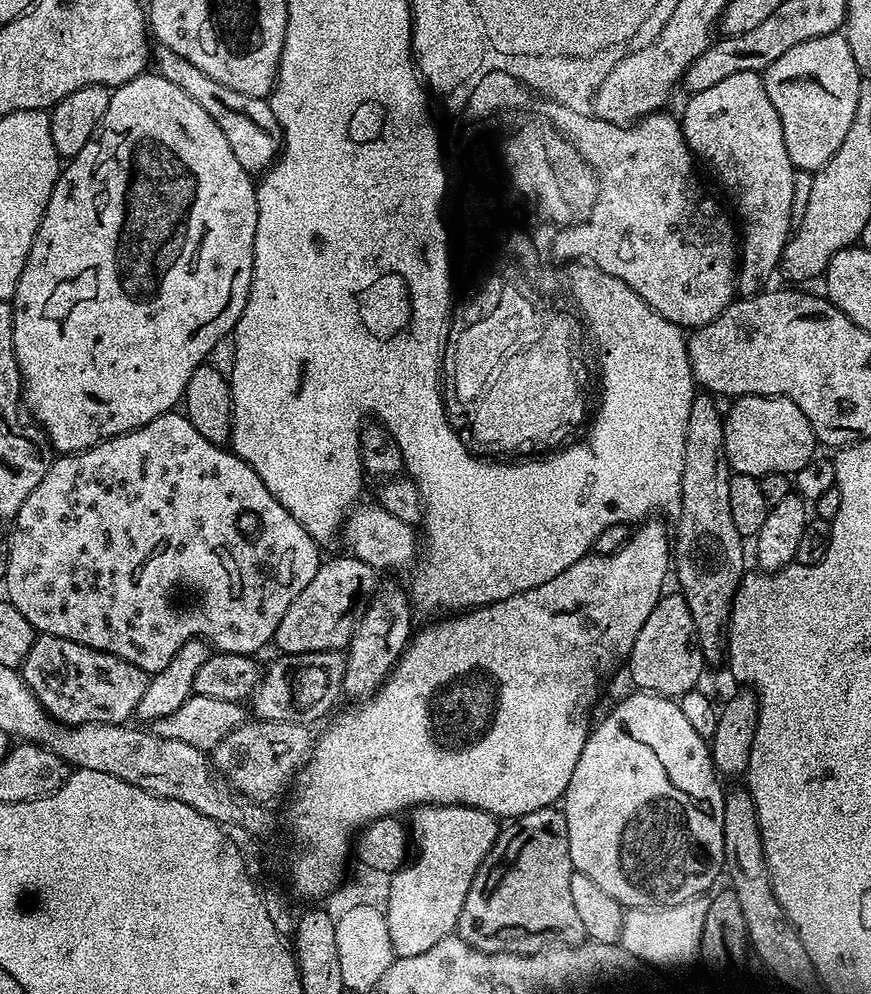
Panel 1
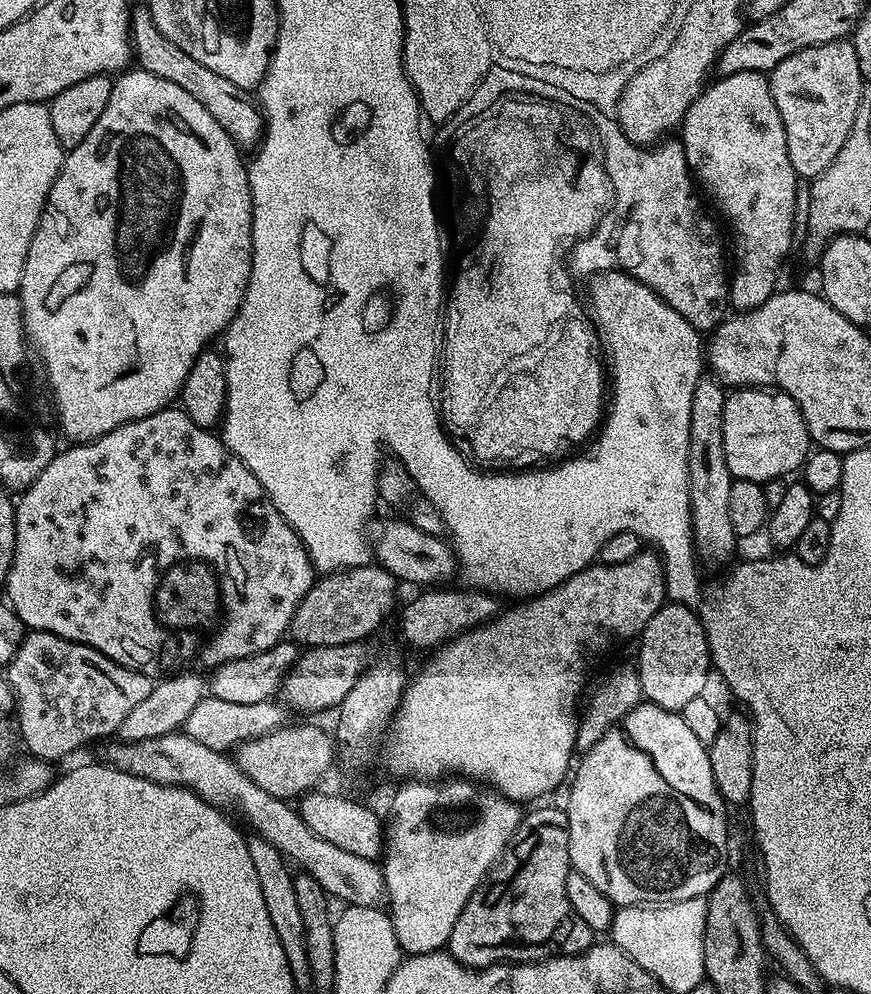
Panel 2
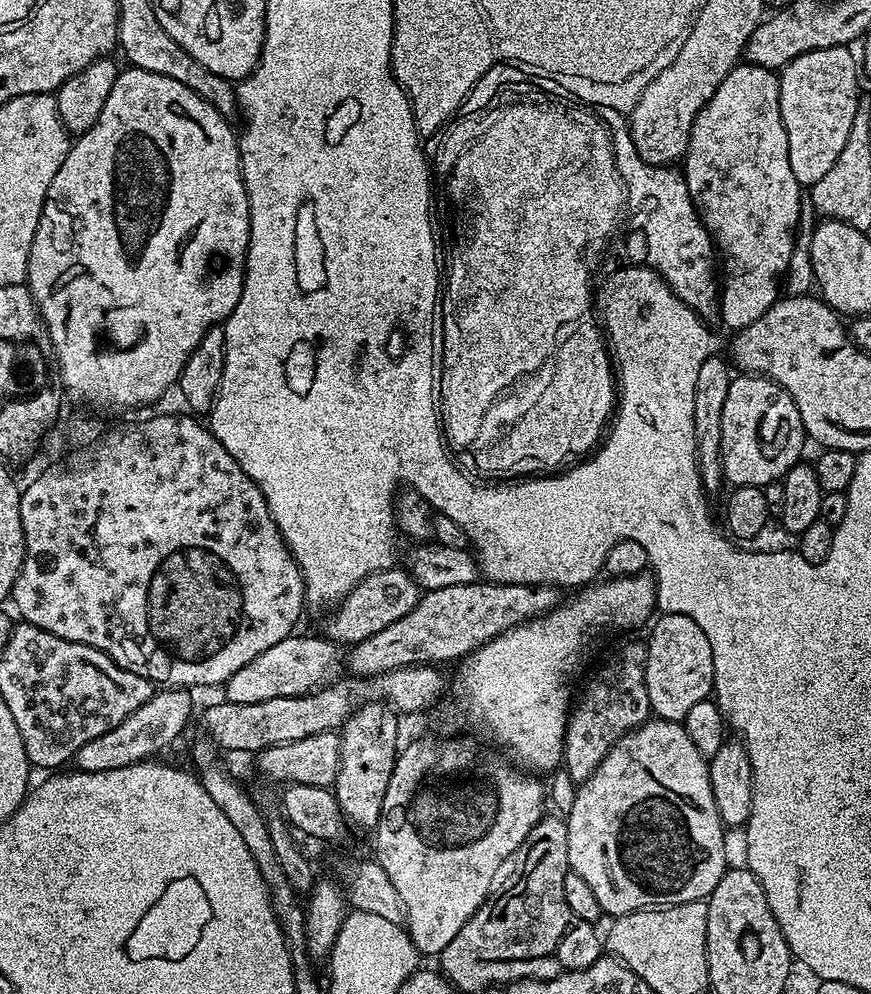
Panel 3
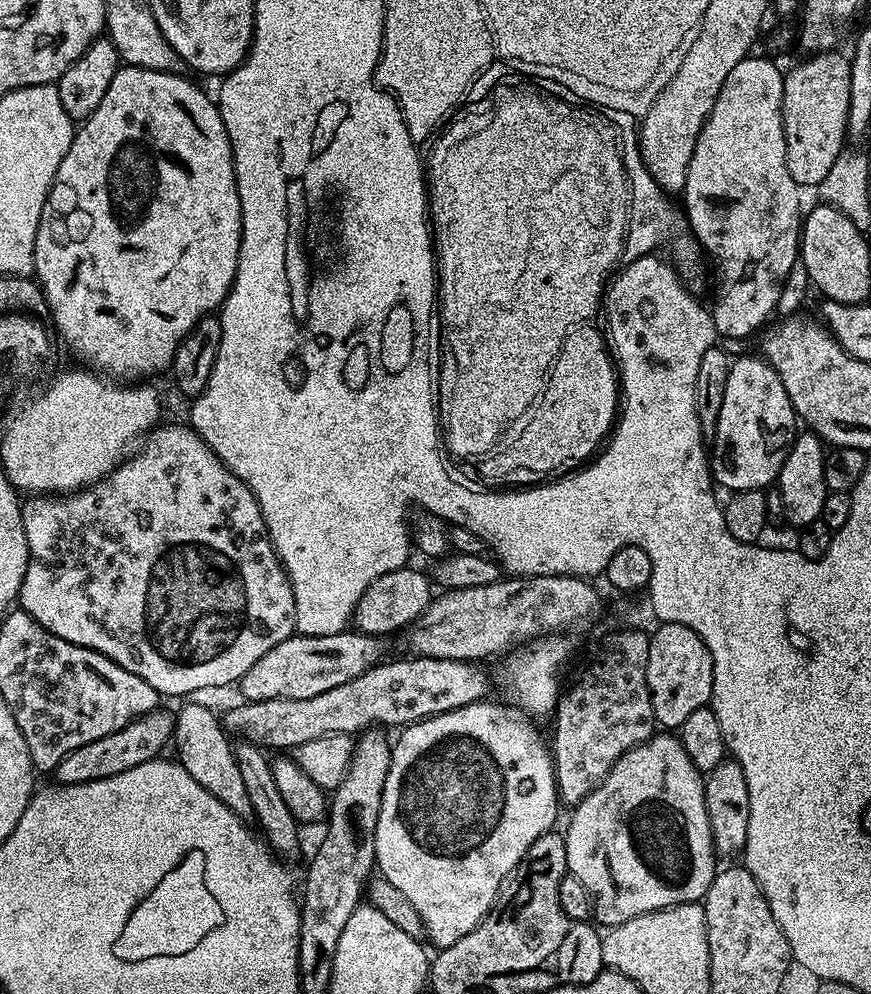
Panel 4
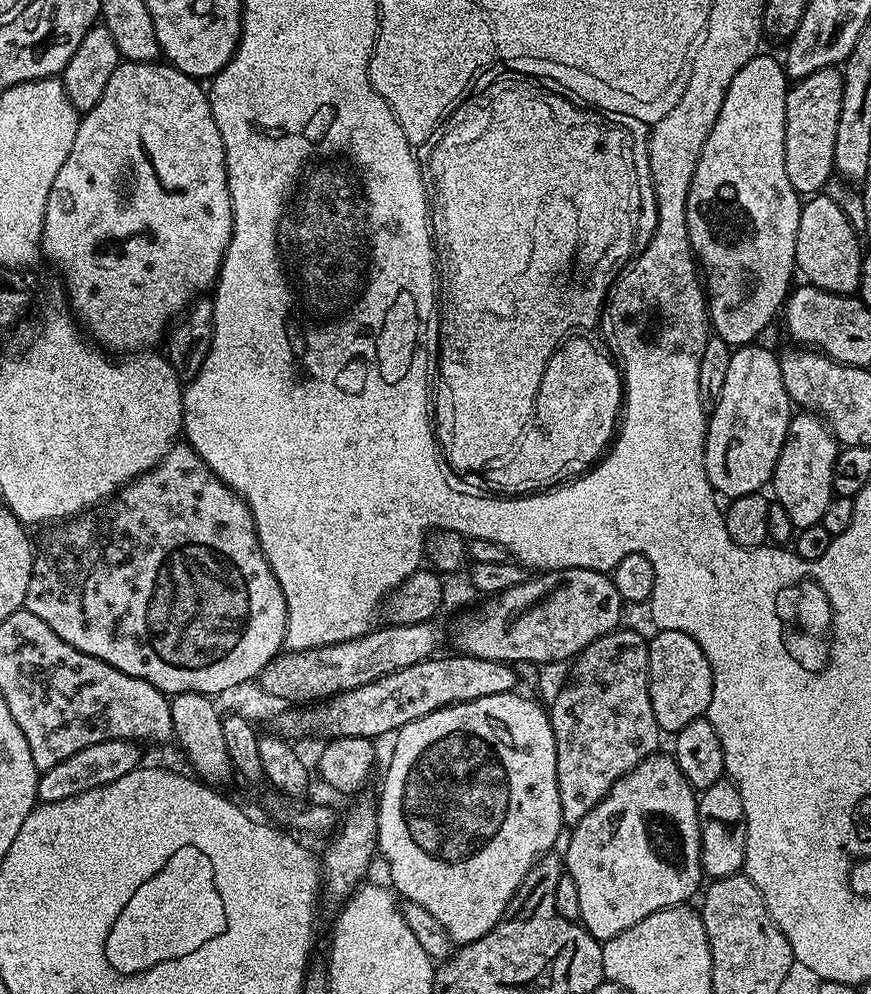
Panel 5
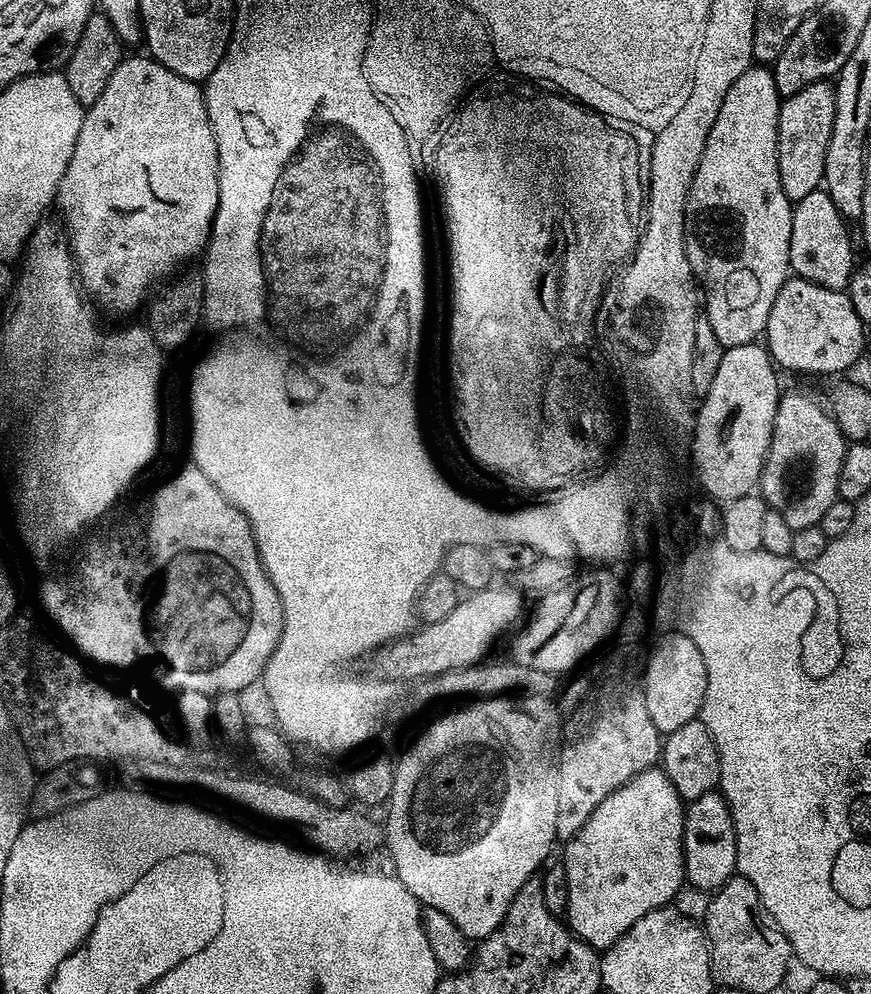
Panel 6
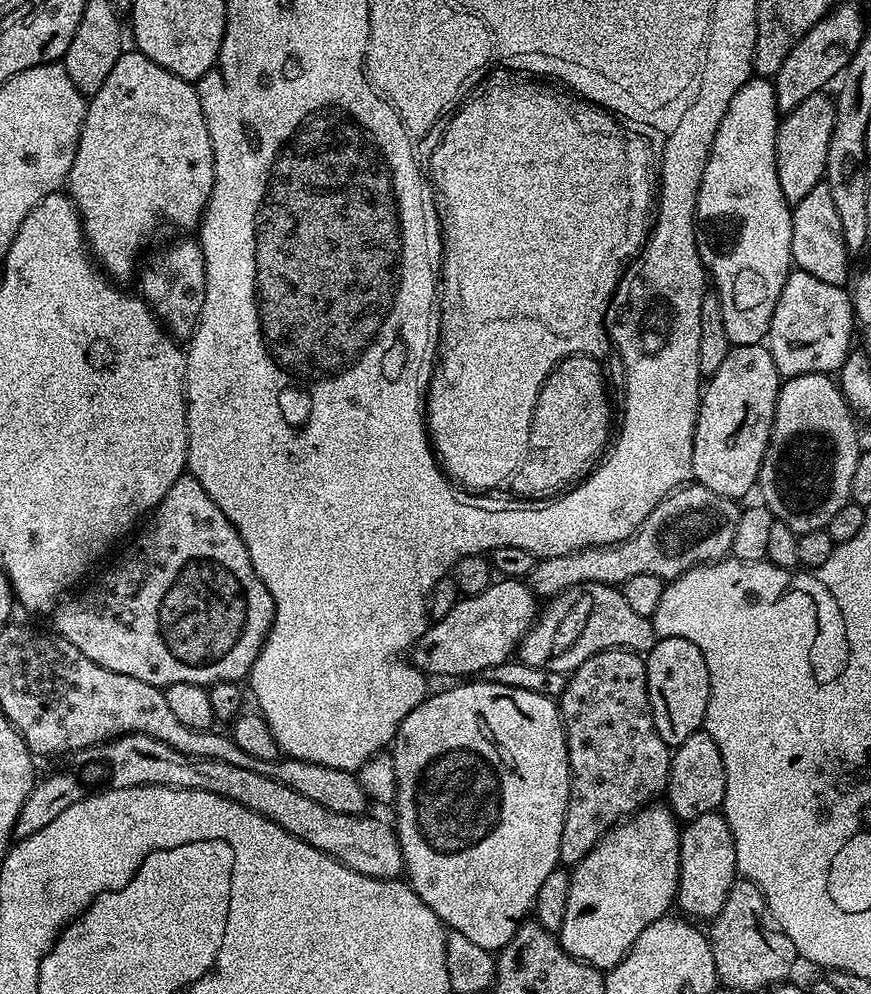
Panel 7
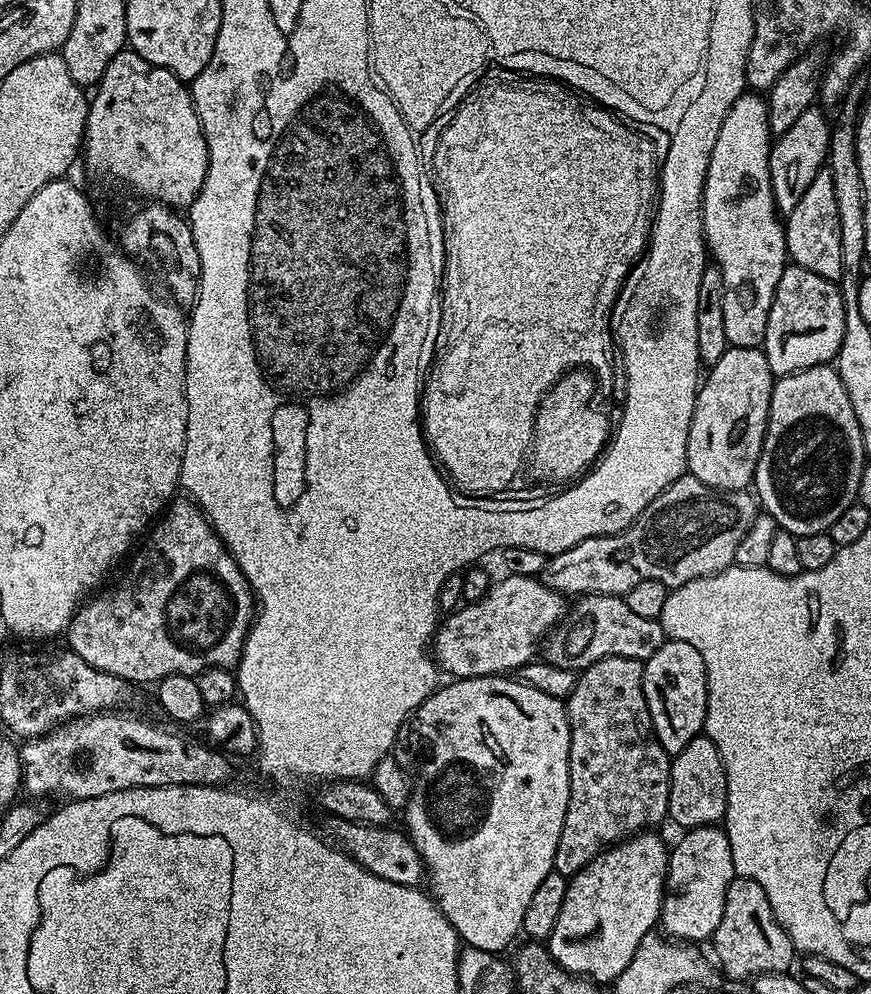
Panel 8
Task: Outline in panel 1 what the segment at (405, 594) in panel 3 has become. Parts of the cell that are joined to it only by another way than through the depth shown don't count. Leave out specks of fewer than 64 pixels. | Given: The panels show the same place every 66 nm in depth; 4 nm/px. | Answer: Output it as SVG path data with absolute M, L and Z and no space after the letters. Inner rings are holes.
M343 555L325 559L318 574L310 578L310 586L306 586L306 590L290 602L290 610L282 614L274 637L275 647L280 647L281 653L297 656L307 652L341 651L347 647L355 628L352 600L356 592L369 588L376 570L356 556Z

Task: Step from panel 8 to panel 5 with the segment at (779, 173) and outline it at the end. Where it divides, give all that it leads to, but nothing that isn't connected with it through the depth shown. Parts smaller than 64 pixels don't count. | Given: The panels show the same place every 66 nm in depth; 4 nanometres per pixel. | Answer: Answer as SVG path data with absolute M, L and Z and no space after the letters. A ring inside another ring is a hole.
M839 67L818 70L795 81L786 98L786 178L801 194L816 194L834 176L834 137L838 134L838 114L842 114L844 74Z

